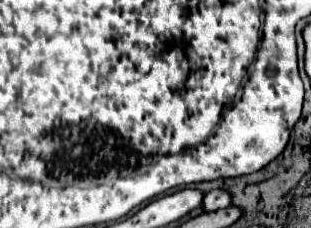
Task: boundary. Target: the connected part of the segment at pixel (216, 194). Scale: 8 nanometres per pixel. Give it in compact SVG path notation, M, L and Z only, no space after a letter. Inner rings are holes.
M210 190L206 196L204 196L204 202L202 202L202 206L204 206L204 210L206 212L212 212L212 210L220 210L220 208L228 208L232 204L232 196L230 196L230 192L226 192L226 190Z

